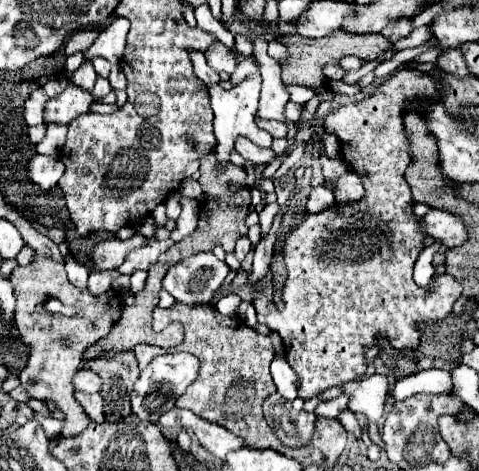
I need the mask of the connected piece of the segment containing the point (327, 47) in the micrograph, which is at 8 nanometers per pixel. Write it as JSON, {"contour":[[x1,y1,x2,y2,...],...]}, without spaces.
{"contour":[[338,30,338,34,332,34,326,38,307,38,300,34,286,32,282,38,282,44,286,44,290,52,290,58,282,64,284,84,298,84,298,86,312,88,322,102,334,98,332,90,328,88,328,78,324,78,322,74,324,66,338,63,342,56,358,56,366,62,372,62,372,60,378,60,390,48,390,40,384,38,382,34,348,34,344,30]]}

